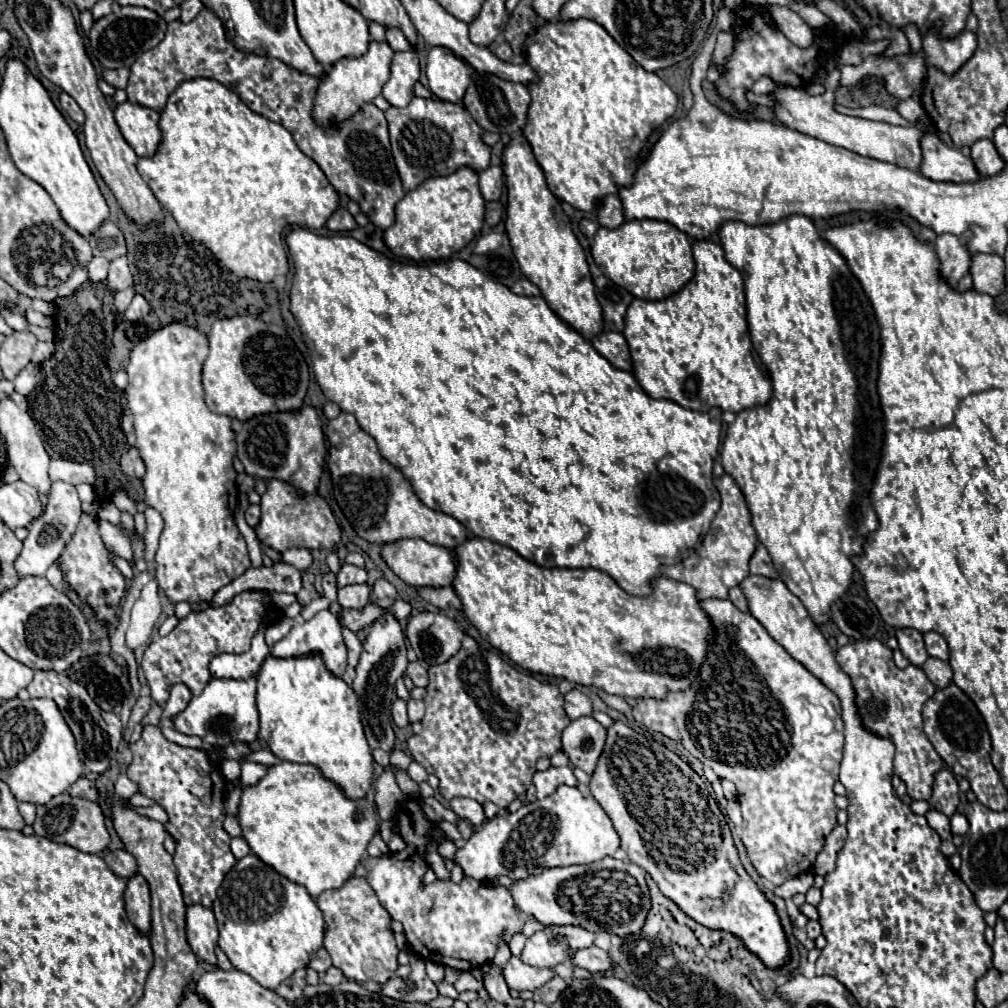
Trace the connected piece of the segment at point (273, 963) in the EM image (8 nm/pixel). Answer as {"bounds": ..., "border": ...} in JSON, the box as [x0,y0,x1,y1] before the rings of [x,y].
{"bounds":[213,854,325,990],"border":[[[253,854],[237,860],[237,864],[225,876],[223,884],[217,890],[213,912],[219,924],[219,948],[227,954],[227,958],[237,970],[249,974],[255,982],[269,990],[275,990],[297,968],[307,966],[311,954],[323,946],[325,922],[315,900],[307,894],[307,890],[301,884],[295,884],[285,876],[279,876]]]}

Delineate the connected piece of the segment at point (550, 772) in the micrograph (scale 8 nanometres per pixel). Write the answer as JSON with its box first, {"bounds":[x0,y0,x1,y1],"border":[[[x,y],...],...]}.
{"bounds":[526,766,577,802],"border":[[[551,766],[545,772],[535,772],[533,783],[526,791],[526,799],[528,802],[543,800],[545,796],[553,794],[557,786],[567,784],[567,786],[577,786],[577,778],[573,776],[573,768],[571,766]]]}

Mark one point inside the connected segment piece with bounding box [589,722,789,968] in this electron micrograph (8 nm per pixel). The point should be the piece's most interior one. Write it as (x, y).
(668, 823)

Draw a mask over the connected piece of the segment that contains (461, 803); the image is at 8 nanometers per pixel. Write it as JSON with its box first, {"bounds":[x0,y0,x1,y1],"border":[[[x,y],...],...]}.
{"bounds":[451,798,485,826],"border":[[[453,798],[451,802],[451,810],[463,818],[463,820],[469,820],[473,826],[481,826],[485,822],[485,814],[483,814],[483,806],[475,800],[469,800],[469,798]]]}

